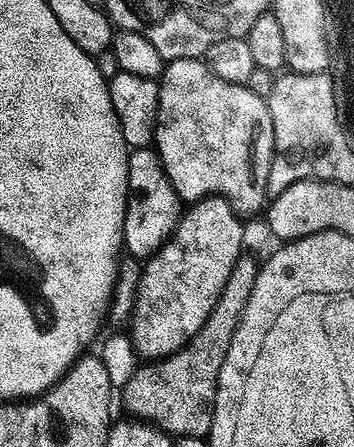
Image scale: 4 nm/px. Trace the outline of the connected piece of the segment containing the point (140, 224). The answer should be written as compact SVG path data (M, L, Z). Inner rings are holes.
M155 147L131 149L128 153L128 205L124 219L123 251L137 258L154 255L167 240L172 239L172 231L181 215L181 198L174 190Z

